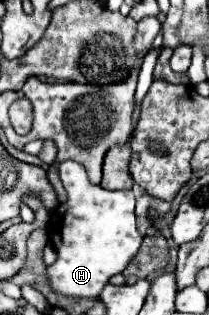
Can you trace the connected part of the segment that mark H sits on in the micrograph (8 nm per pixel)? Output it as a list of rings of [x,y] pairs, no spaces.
[[[73,160],[59,164],[59,176],[67,190],[67,202],[53,210],[47,226],[49,240],[57,252],[55,264],[47,266],[49,286],[67,298],[97,298],[109,278],[121,274],[141,246],[141,234],[135,224],[135,194],[133,190],[111,192],[91,184],[83,166]]]

